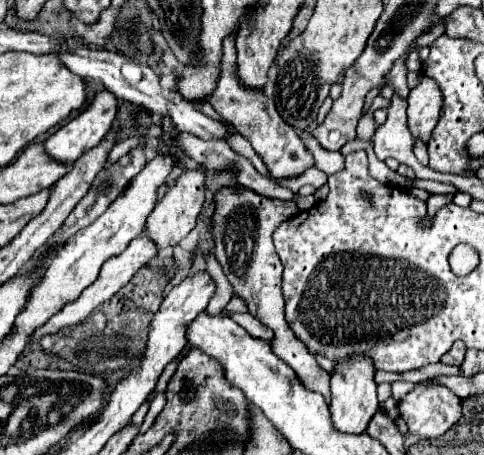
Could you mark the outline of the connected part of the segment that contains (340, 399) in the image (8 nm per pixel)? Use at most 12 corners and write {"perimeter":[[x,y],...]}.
{"perimeter":[[338,360],[332,422],[360,434],[378,408],[374,360]]}

